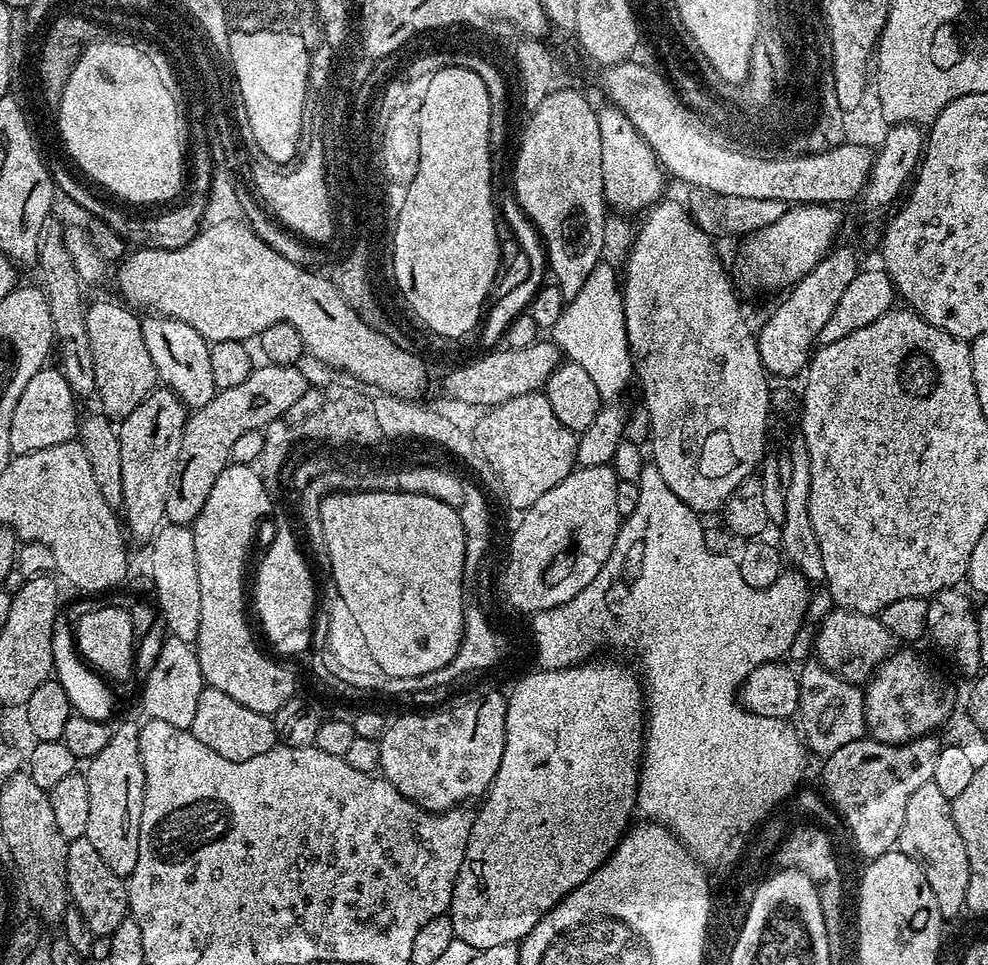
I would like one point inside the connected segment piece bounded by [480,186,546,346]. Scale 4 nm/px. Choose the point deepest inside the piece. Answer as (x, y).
(510, 304)

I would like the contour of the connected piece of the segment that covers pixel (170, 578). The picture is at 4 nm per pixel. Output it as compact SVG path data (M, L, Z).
M165 523L160 531L152 537L150 547L152 547L152 584L156 587L157 601L155 600L155 603L158 605L159 615L162 617L162 624L168 627L168 629L166 629L167 635L173 636L174 638L182 638L182 642L192 644L198 634L198 622L200 621L200 610L202 608L202 594L198 594L198 554L194 554L194 534L192 533L191 527L186 524Z

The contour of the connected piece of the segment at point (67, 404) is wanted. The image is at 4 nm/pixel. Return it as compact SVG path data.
M45 366L26 382L18 406L14 406L14 418L10 422L10 450L13 456L25 456L34 450L46 450L46 446L58 446L73 439L78 432L76 416L77 397L72 395L66 378L59 367Z

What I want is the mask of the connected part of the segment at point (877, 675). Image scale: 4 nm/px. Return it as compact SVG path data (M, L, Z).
M908 650L893 651L869 677L863 694L871 739L890 745L905 744L935 733L947 722L956 704L953 686L930 663Z

